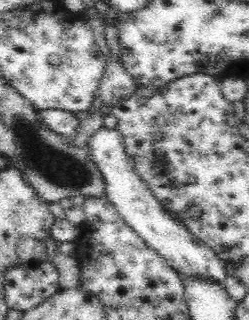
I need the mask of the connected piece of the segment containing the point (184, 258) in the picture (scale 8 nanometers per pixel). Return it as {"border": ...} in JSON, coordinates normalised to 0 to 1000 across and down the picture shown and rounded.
{"border":[[[410,397],[349,444],[353,494],[390,519],[414,563],[414,613],[458,644],[490,688],[526,706],[554,738],[647,794],[683,834],[731,859],[835,859],[896,881],[908,869],[908,819],[827,763],[787,744],[739,703],[691,684],[675,656],[627,622],[602,578],[570,563],[546,522],[514,500],[494,431],[474,403]]]}

